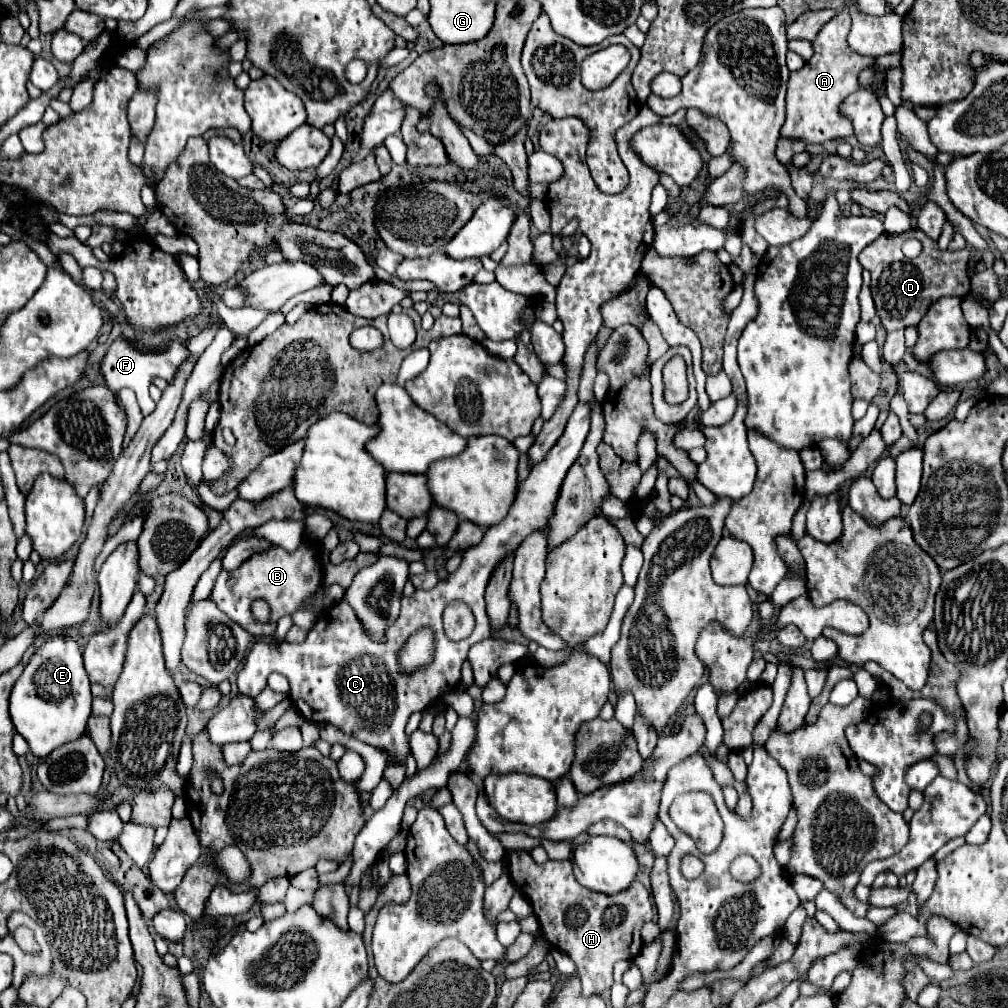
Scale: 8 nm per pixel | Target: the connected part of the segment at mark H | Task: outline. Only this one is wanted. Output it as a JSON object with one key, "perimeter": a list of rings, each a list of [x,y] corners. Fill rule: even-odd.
{"perimeter":[[[509,852],[507,866],[515,888],[533,906],[541,924],[541,936],[575,962],[583,982],[583,996],[609,990],[613,986],[613,964],[617,960],[635,960],[641,952],[641,926],[653,918],[653,904],[647,888],[635,880],[627,892],[603,896],[575,882],[569,860],[537,864],[529,852]]]}

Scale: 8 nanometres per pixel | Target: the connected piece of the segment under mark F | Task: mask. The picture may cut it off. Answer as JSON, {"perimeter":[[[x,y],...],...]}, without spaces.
{"perimeter":[[[119,336],[111,342],[111,346],[107,348],[107,354],[101,362],[101,376],[103,376],[103,382],[107,388],[111,388],[111,392],[119,392],[123,386],[131,388],[135,394],[137,394],[137,402],[141,406],[141,412],[143,416],[149,416],[153,410],[155,410],[155,402],[151,400],[149,396],[149,384],[151,384],[151,378],[153,376],[161,376],[163,380],[171,380],[177,366],[187,358],[187,348],[185,344],[175,338],[169,346],[165,346],[165,350],[161,352],[145,352],[143,348],[139,348],[135,344],[135,340],[131,338],[125,338],[125,336]]]}

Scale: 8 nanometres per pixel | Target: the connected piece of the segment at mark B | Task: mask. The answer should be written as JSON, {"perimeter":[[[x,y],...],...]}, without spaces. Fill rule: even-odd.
{"perimeter":[[[305,542],[295,552],[285,552],[283,548],[271,546],[267,552],[253,554],[247,562],[243,562],[237,570],[223,570],[217,576],[217,582],[213,586],[213,592],[209,596],[211,602],[217,604],[221,612],[225,612],[233,622],[237,622],[247,632],[259,636],[259,634],[275,634],[277,620],[285,614],[293,614],[301,608],[303,600],[317,592],[321,586],[321,562],[319,562],[319,548]],[[229,580],[235,580],[233,586],[229,586]],[[255,598],[263,598],[271,606],[271,618],[267,624],[259,624],[251,616],[251,602]]]}

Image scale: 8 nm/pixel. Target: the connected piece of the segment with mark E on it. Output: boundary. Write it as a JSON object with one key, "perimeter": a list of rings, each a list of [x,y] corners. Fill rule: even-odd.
{"perimeter":[[[63,634],[49,636],[45,644],[35,650],[15,682],[9,698],[9,714],[15,730],[27,740],[31,754],[45,758],[55,748],[85,734],[91,716],[91,700],[91,684],[83,668],[83,652],[79,644]]]}

